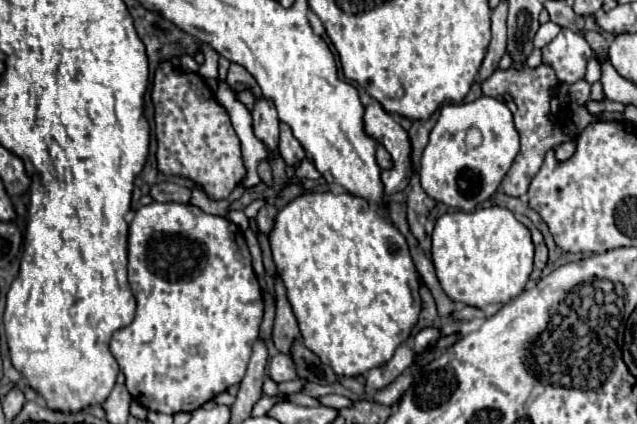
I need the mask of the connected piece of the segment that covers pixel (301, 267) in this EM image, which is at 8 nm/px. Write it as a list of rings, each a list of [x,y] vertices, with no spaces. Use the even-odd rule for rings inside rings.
[[[327,191],[327,193],[305,193],[305,195],[297,197],[295,201],[291,201],[289,205],[285,205],[279,211],[277,221],[275,221],[275,229],[269,235],[269,243],[271,243],[271,251],[273,251],[277,273],[281,275],[281,279],[283,279],[283,283],[287,287],[287,297],[289,297],[289,303],[293,307],[295,317],[297,317],[297,323],[299,323],[305,347],[311,349],[339,377],[359,377],[359,375],[365,375],[371,369],[383,367],[393,357],[395,349],[401,343],[405,343],[407,337],[411,335],[411,331],[415,329],[419,313],[421,313],[421,303],[413,297],[413,291],[411,291],[411,285],[409,285],[409,279],[415,277],[417,271],[415,271],[413,259],[409,255],[407,241],[401,235],[401,231],[387,217],[379,215],[379,211],[375,207],[371,209],[371,205],[363,197],[359,199],[359,197],[351,195],[351,193],[331,193],[331,191]]]

